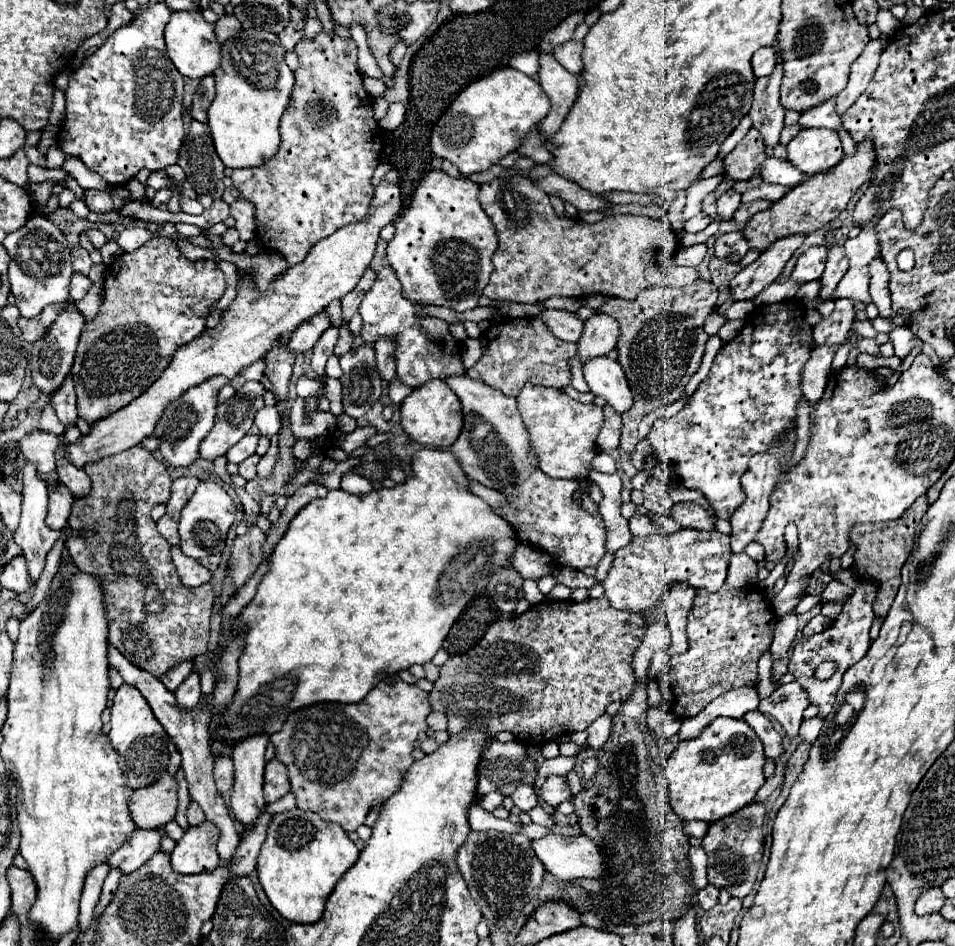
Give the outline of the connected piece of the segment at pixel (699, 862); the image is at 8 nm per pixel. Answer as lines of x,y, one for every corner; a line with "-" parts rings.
689,848
687,852
687,858
689,858
689,864
691,864
691,870
693,870
693,884
695,888
703,888
707,884
707,858
705,858
705,852
703,848

